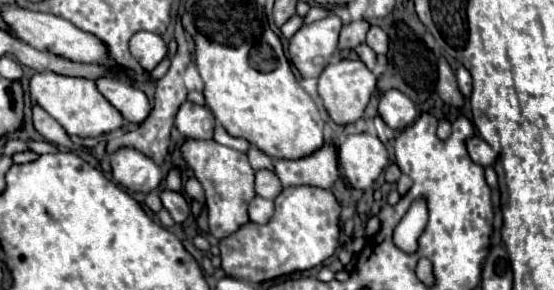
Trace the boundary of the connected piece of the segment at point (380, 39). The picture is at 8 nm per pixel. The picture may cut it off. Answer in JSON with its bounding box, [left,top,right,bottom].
[366,26,388,54]

